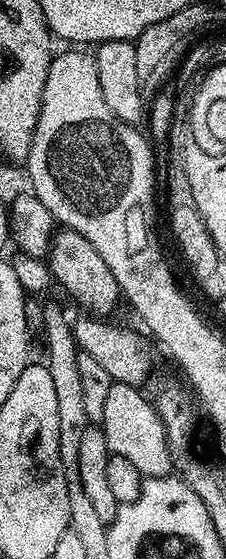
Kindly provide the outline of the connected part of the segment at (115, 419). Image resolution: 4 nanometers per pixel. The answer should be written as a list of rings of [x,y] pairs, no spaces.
[[[112,383],[106,394],[106,407],[102,409],[104,423],[102,425],[106,434],[108,451],[111,455],[121,456],[128,459],[134,466],[138,466],[141,477],[151,478],[153,476],[166,476],[173,471],[172,451],[166,438],[166,429],[160,415],[156,413],[156,405],[151,399],[140,393],[141,389],[134,384]]]

